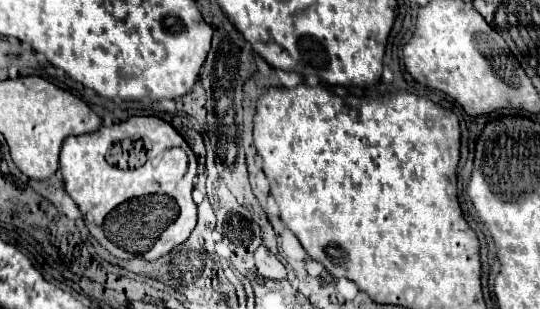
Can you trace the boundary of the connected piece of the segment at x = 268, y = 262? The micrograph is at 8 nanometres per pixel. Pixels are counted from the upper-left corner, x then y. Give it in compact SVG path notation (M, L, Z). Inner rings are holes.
M259 247L255 251L255 263L257 263L257 271L259 275L267 277L267 279L285 279L287 277L287 271L285 271L285 265L267 249L267 247Z

